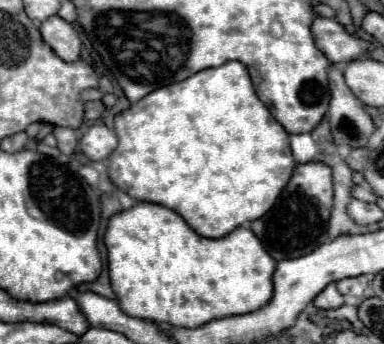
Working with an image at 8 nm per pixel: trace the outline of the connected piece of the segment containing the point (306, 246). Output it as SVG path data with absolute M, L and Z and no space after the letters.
M323 163L297 165L285 191L279 195L271 211L251 223L251 231L263 243L265 251L275 259L295 259L315 251L327 241L327 221L333 207L331 171Z

